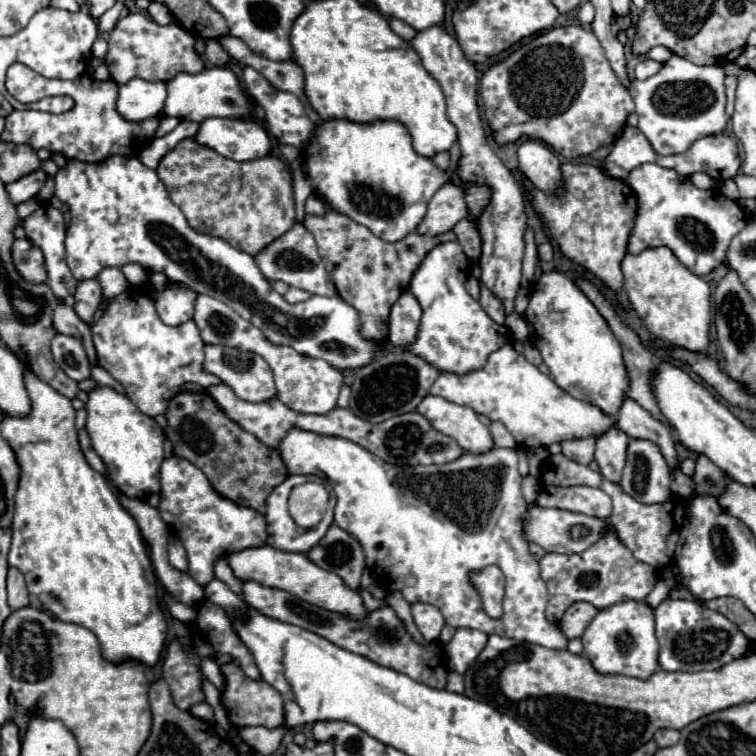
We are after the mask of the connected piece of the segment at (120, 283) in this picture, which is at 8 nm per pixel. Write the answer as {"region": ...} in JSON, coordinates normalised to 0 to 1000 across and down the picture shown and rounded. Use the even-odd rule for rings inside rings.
{"region":[[[138,354],[127,368],[135,378],[138,402],[143,402],[148,394],[153,394],[156,389],[161,389],[169,381],[169,373],[167,373],[159,354]]]}

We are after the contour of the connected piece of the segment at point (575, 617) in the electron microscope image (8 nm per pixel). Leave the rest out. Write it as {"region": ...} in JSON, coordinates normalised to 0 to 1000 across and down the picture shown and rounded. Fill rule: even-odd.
{"region":[[[759,796],[746,810],[746,815],[741,820],[741,831],[751,847],[767,844],[788,812],[791,812],[791,804],[783,802],[780,796]]]}

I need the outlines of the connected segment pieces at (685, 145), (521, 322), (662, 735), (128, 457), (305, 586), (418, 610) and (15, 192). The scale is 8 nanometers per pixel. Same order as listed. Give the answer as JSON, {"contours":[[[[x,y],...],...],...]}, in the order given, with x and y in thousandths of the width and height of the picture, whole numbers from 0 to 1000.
{"contours":[[[[894,71],[857,106],[833,111],[833,124],[841,138],[844,169],[852,175],[862,196],[876,204],[907,201],[915,188],[931,180],[958,175],[960,156],[960,124],[958,124],[958,90],[955,87],[923,87]]],[[[685,413],[672,415],[672,418],[669,418],[669,431],[672,431],[672,437],[677,439],[680,450],[696,452],[696,447],[698,447],[698,429],[696,429],[696,423],[693,423],[690,415],[685,415]]],[[[873,966],[865,971],[865,979],[873,989],[884,989],[884,987],[894,984],[894,979],[899,979],[899,968],[897,966]]],[[[130,511],[116,521],[116,558],[114,569],[122,579],[127,601],[140,614],[140,627],[146,638],[169,659],[193,661],[198,653],[212,651],[212,614],[217,608],[217,569],[204,553],[190,550],[169,529],[169,524],[156,521],[148,513]]],[[[352,720],[352,722],[341,722],[341,725],[323,725],[317,730],[304,730],[296,738],[299,738],[307,759],[320,770],[336,767],[336,770],[357,775],[357,778],[370,778],[370,780],[378,780],[378,783],[394,788],[402,796],[418,799],[423,804],[434,804],[439,810],[466,810],[466,815],[481,815],[481,810],[484,810],[474,783],[466,783],[463,778],[458,778],[458,772],[444,759],[429,757],[426,751],[413,746],[405,733],[365,728]]],[[[545,799],[545,815],[548,815],[548,823],[553,828],[553,833],[558,836],[558,841],[571,849],[579,844],[585,828],[590,825],[587,823],[587,815],[582,812],[582,807],[571,799]]],[[[48,225],[40,233],[32,233],[16,243],[8,246],[8,254],[16,265],[16,270],[29,270],[34,265],[42,265],[45,259],[50,259],[53,249],[58,246],[61,238],[61,228],[58,225]]]]}

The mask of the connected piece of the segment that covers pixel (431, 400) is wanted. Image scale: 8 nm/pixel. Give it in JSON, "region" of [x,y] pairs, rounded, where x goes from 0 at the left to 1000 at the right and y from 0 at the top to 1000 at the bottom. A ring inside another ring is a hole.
{"region":[[[566,521],[550,542],[563,550],[579,571],[601,579],[619,601],[640,601],[653,593],[646,563],[640,563],[632,556],[632,548],[619,537],[598,534],[582,524]]]}

